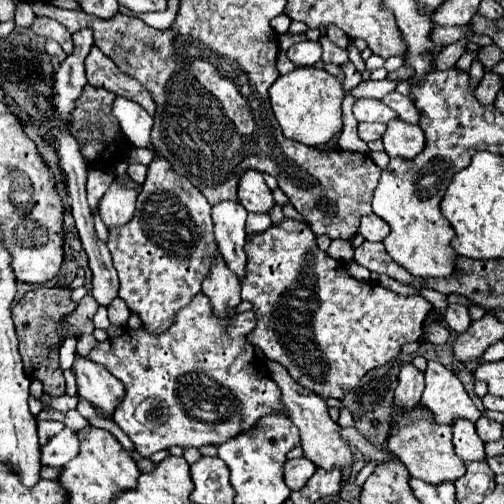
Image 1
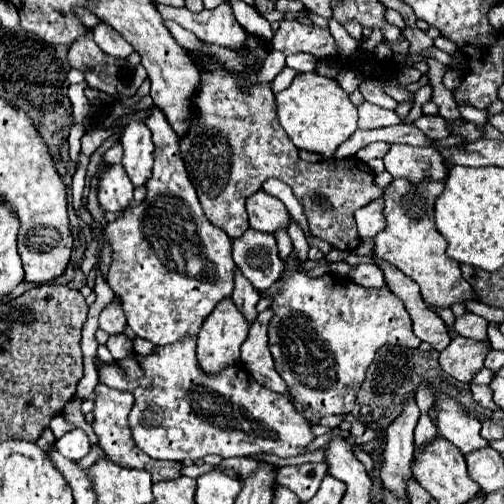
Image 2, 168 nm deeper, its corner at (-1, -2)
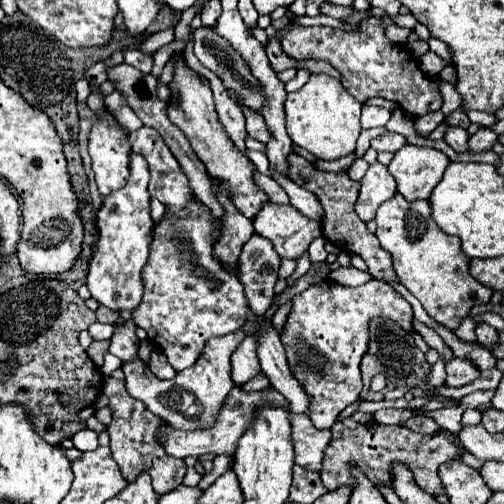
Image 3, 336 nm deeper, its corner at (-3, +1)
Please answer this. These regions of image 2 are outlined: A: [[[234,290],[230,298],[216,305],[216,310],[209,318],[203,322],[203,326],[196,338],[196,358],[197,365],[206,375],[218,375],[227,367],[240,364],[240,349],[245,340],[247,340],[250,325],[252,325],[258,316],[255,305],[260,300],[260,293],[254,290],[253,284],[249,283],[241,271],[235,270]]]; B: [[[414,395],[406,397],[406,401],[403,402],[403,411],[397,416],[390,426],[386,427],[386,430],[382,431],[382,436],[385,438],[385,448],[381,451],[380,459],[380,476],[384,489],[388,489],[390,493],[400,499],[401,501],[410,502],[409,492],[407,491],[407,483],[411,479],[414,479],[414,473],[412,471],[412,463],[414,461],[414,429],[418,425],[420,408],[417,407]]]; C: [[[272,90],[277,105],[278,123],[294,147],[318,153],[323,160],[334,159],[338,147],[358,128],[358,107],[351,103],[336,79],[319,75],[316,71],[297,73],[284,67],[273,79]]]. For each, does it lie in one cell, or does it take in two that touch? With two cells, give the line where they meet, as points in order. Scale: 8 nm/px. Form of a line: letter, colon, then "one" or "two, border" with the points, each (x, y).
A: two, border (230, 297), (233, 305), (249, 326)
B: one
C: two, border (298, 74), (283, 90), (275, 94)

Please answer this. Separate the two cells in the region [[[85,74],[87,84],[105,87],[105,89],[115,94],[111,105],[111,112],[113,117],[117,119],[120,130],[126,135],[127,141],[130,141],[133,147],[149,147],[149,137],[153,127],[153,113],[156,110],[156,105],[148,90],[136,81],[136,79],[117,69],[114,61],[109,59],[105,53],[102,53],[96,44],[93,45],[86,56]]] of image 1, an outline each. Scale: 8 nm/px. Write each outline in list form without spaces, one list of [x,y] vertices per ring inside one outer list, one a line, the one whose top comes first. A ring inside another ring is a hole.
[[[95,45],[89,50],[85,60],[85,74],[87,84],[105,87],[114,94],[123,94],[135,103],[143,105],[148,113],[153,114],[156,105],[148,90],[136,79],[122,73],[116,68],[116,64]]]
[[[115,94],[111,112],[133,147],[149,147],[153,114],[148,113],[140,103],[135,103],[129,97],[123,97],[123,94]]]

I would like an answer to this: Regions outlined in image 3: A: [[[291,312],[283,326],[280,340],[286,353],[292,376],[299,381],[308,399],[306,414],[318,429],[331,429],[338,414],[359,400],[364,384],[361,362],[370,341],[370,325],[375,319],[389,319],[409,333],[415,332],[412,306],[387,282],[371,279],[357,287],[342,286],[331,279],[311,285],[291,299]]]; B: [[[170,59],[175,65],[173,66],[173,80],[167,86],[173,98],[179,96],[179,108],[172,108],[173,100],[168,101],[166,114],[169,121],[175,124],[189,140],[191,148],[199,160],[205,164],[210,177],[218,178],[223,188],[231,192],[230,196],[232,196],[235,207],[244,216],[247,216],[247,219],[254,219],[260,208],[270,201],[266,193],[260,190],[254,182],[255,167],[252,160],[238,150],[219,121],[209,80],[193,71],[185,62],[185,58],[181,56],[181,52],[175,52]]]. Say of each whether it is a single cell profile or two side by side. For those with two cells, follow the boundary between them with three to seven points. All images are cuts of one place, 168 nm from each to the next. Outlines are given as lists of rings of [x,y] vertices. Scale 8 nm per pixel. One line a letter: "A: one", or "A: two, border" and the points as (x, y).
A: one
B: one

